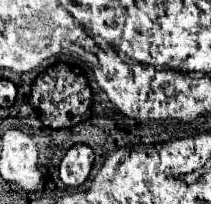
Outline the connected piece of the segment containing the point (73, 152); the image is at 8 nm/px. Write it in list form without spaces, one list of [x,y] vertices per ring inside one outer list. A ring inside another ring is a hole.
[[[83,143],[73,145],[63,155],[63,161],[59,165],[59,177],[61,177],[61,181],[65,185],[71,185],[71,187],[81,185],[89,177],[93,159],[95,157],[93,157],[93,151],[91,151],[89,145],[83,145]]]

